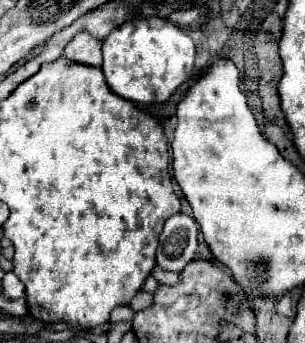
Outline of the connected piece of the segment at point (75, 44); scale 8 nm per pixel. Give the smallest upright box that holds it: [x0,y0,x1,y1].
[64,31,102,65]

